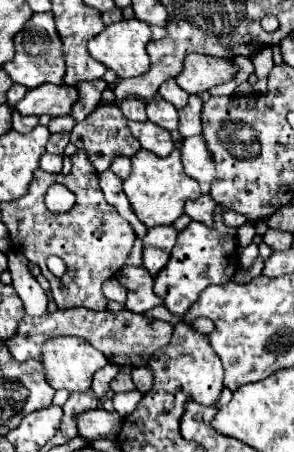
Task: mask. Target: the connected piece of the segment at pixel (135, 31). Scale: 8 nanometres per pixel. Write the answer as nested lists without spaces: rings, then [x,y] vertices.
[[[121,20],[115,24],[105,26],[105,30],[89,40],[89,54],[93,60],[101,62],[109,70],[117,74],[117,78],[133,78],[141,76],[149,70],[149,56],[145,52],[147,42],[151,40],[151,30],[149,24],[143,24],[141,20]]]

